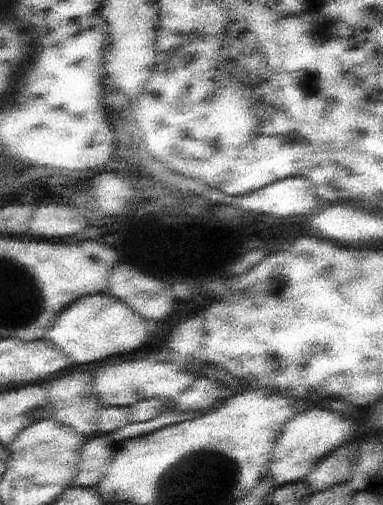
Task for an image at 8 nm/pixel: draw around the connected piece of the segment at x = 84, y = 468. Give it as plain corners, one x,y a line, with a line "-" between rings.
100,434
87,440
82,449
82,463
75,477
77,487
97,488
110,469
115,455
119,451
117,443
111,434

